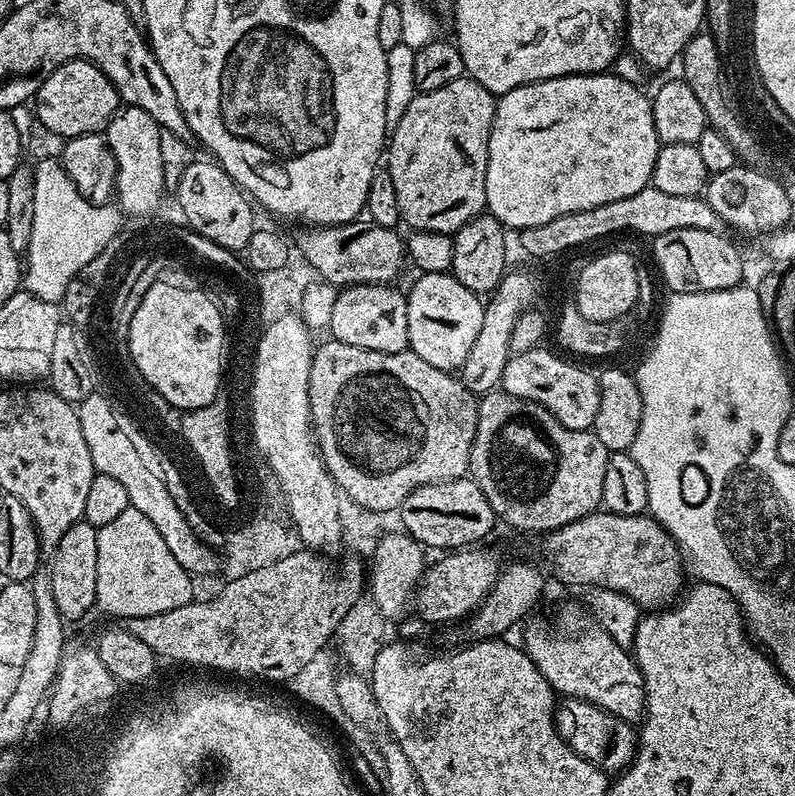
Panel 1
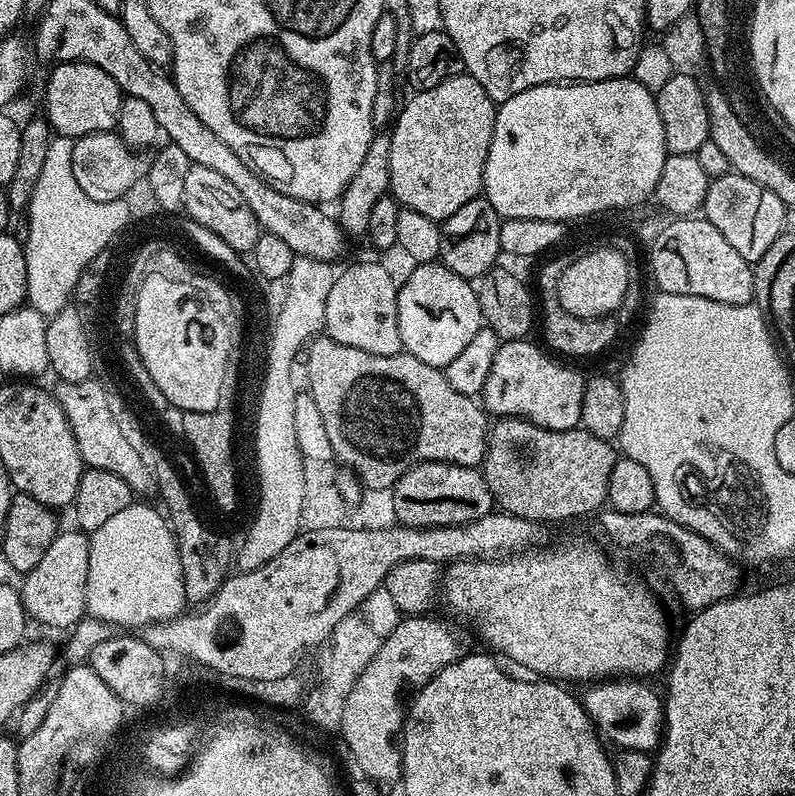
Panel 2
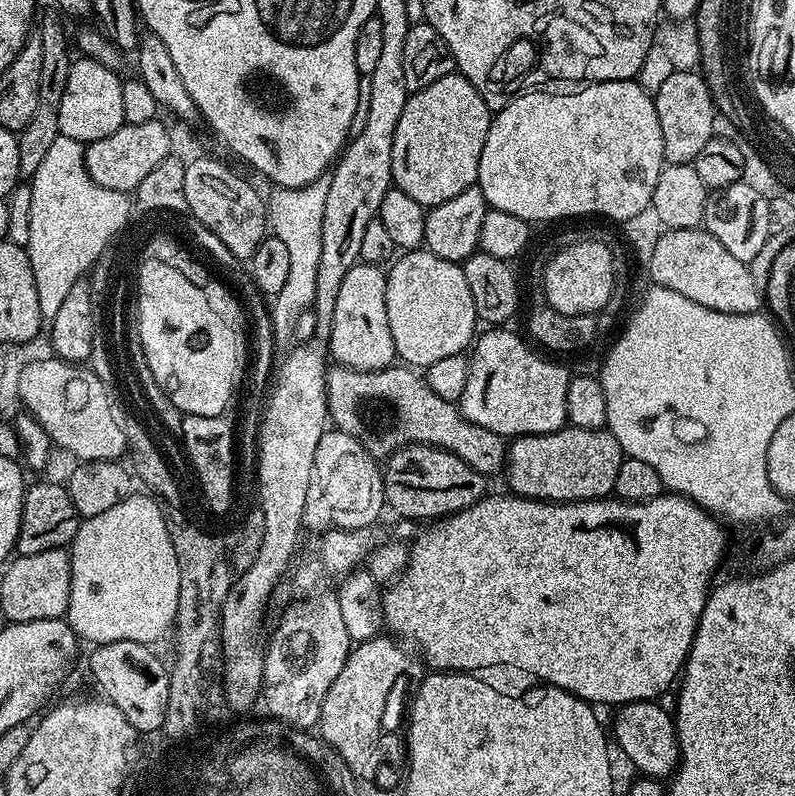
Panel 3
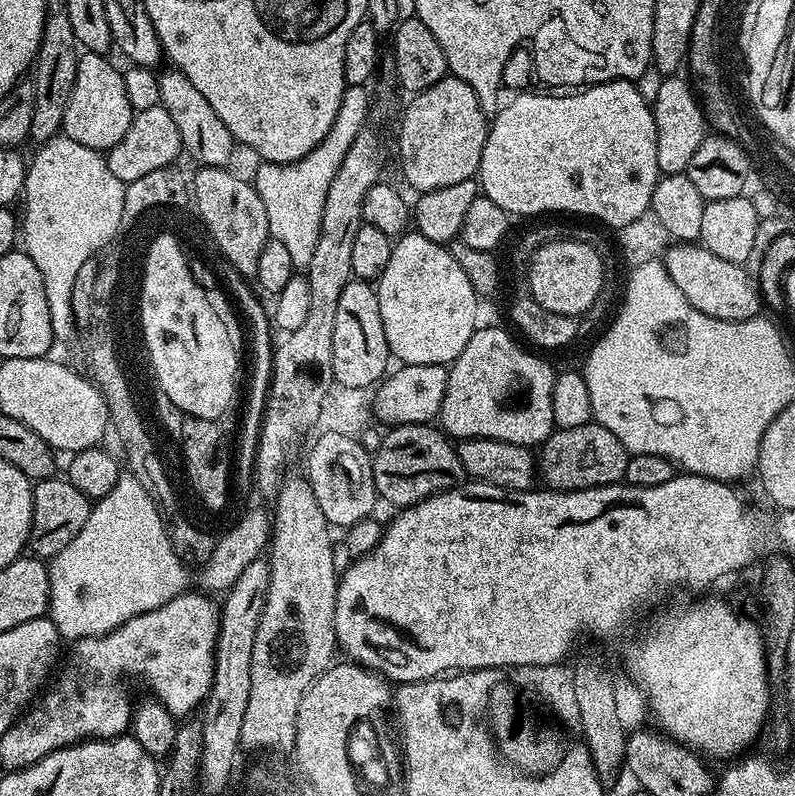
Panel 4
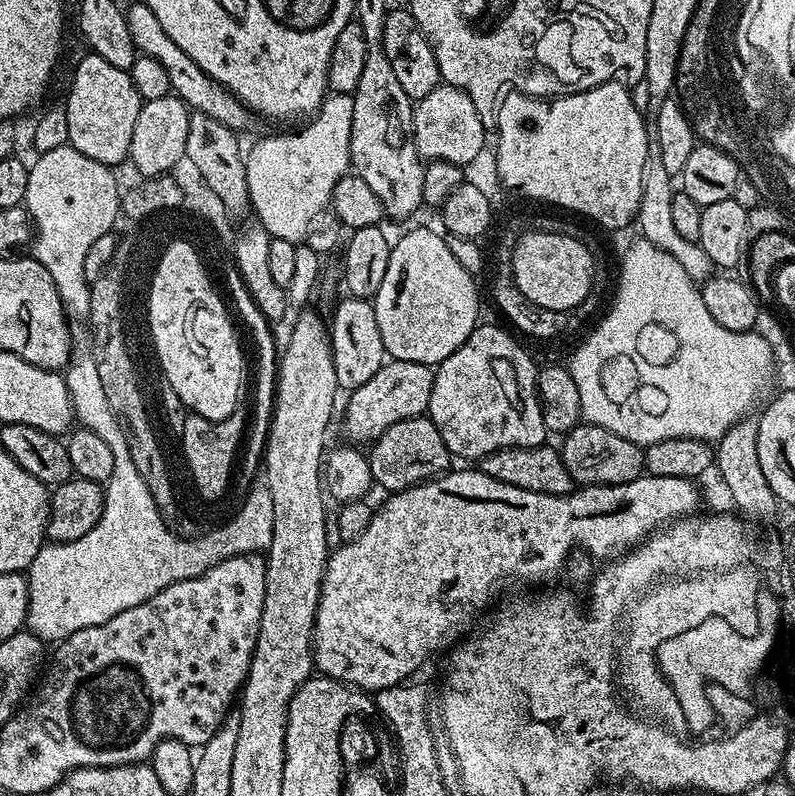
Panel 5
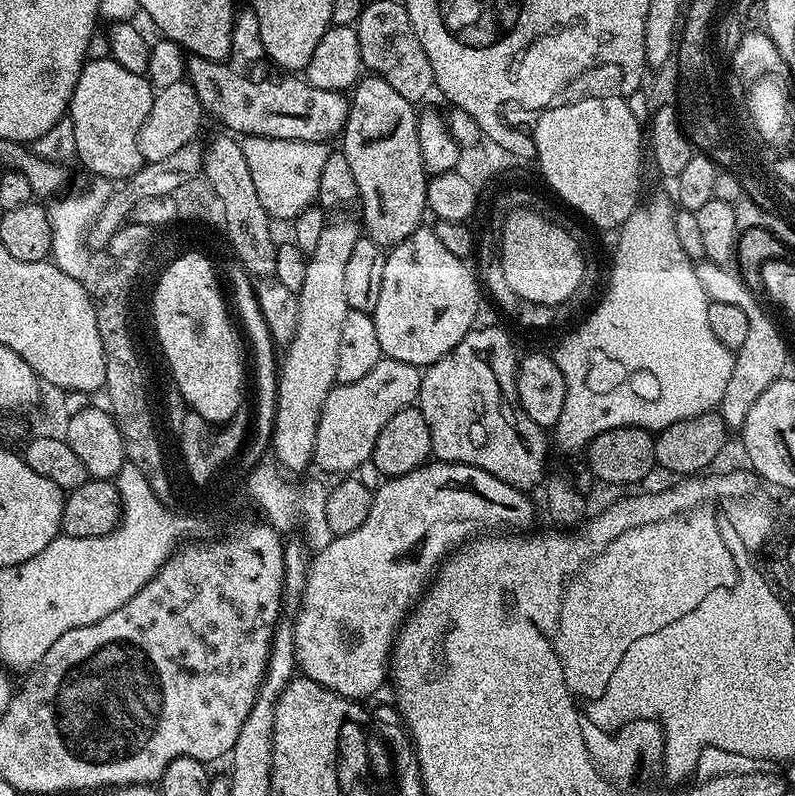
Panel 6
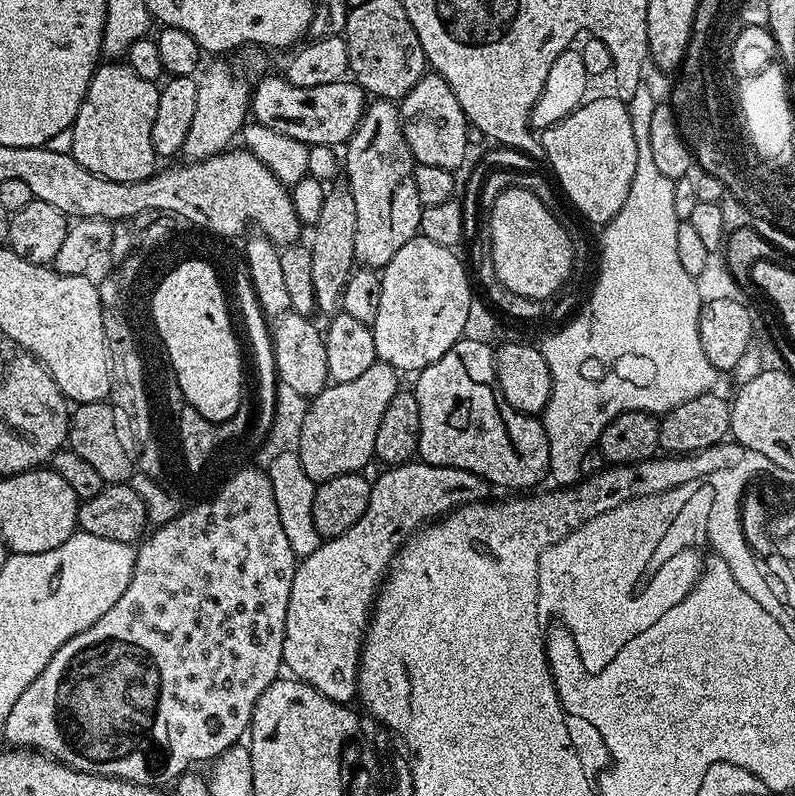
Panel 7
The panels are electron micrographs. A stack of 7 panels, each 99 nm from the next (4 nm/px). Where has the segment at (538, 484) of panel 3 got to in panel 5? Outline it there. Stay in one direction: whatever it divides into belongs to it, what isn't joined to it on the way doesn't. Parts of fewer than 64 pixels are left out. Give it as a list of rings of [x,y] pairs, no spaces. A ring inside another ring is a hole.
[[[581,422],[575,428],[571,428],[563,440],[564,465],[577,485],[629,484],[645,475],[644,448],[626,438],[618,438],[618,434],[602,426]]]

